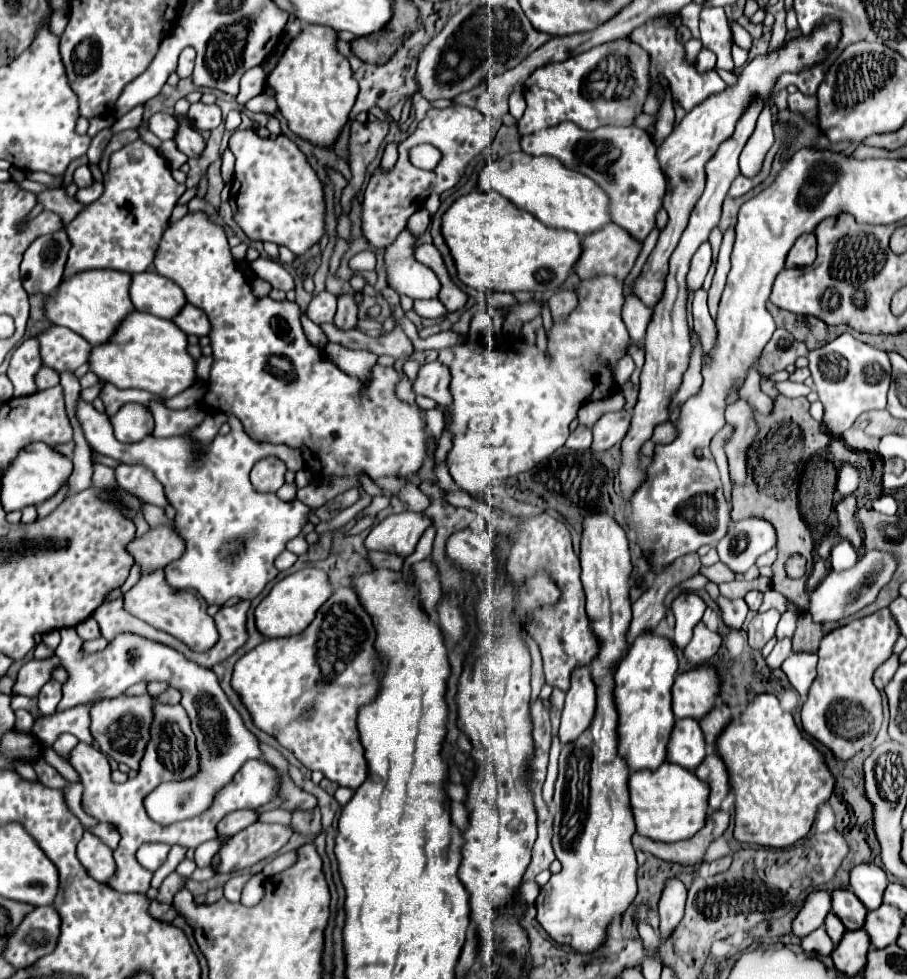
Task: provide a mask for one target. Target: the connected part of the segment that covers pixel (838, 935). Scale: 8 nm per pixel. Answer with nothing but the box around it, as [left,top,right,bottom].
[825,914,845,944]

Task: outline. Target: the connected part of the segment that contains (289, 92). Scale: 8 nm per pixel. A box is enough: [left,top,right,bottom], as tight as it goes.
[267,26,359,146]

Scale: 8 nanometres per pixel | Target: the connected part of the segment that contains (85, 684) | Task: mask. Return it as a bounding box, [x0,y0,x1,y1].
[55,628,261,824]

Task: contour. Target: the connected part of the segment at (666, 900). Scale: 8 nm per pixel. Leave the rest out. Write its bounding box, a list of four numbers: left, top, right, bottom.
[659,878,687,938]

